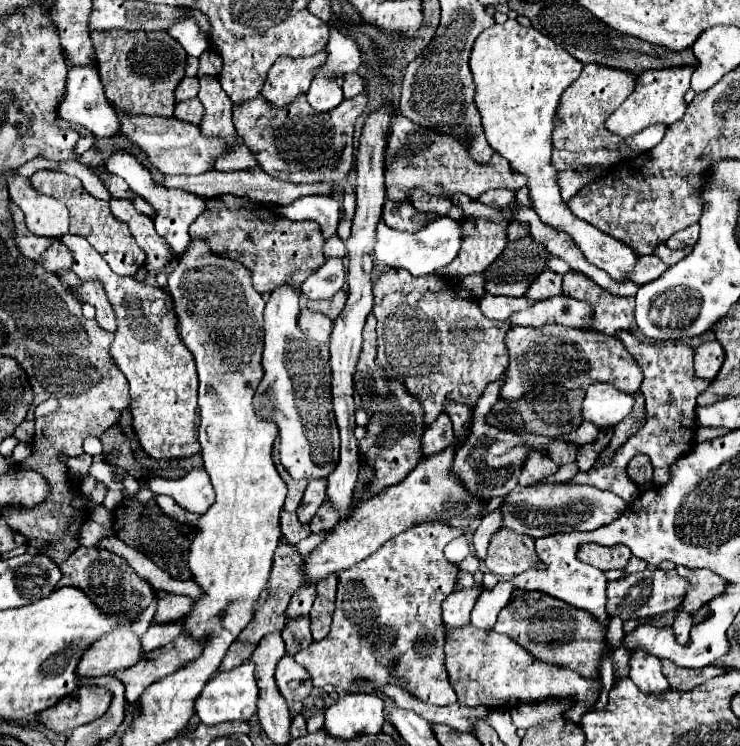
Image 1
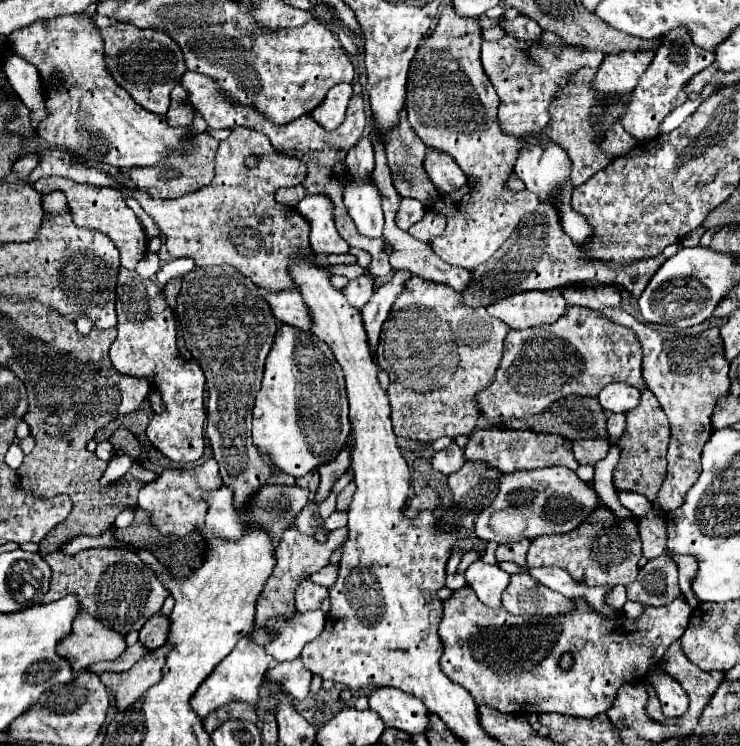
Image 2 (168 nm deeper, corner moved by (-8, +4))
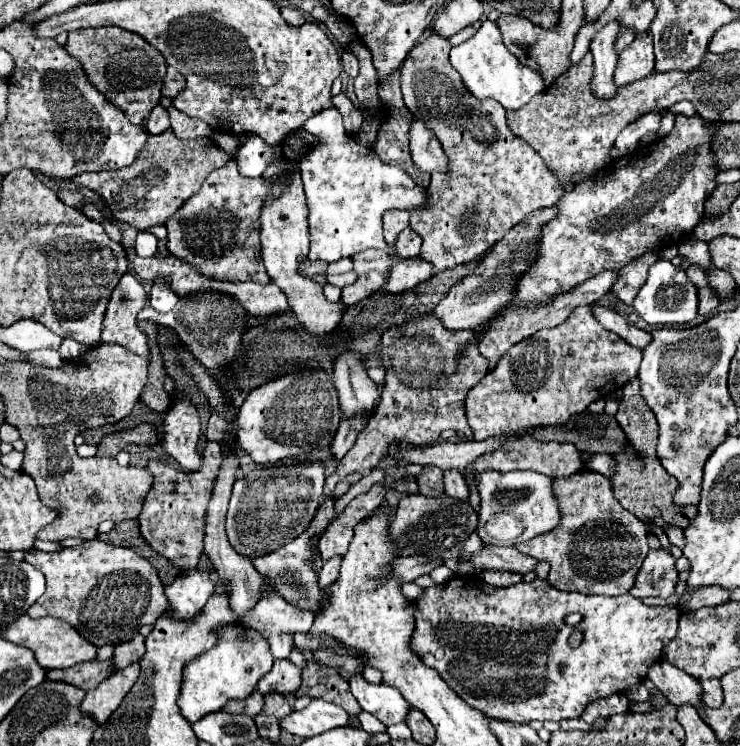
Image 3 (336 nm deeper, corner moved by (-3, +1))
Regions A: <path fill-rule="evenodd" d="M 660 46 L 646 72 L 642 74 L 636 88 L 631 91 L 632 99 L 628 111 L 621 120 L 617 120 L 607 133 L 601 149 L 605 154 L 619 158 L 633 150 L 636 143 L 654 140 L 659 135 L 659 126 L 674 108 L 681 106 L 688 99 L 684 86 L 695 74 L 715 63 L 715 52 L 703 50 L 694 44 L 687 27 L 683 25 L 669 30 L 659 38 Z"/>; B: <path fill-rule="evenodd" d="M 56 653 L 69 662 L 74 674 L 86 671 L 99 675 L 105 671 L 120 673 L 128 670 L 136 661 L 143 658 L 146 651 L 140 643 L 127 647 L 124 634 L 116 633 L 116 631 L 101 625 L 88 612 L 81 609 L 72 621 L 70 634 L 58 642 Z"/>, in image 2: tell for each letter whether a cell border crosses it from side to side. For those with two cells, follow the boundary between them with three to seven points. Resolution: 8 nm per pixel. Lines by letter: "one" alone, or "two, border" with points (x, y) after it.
A: two, border (620, 120), (621, 125), (637, 142)
B: two, border (127, 647), (118, 657), (111, 660), (97, 661), (88, 665), (85, 670)

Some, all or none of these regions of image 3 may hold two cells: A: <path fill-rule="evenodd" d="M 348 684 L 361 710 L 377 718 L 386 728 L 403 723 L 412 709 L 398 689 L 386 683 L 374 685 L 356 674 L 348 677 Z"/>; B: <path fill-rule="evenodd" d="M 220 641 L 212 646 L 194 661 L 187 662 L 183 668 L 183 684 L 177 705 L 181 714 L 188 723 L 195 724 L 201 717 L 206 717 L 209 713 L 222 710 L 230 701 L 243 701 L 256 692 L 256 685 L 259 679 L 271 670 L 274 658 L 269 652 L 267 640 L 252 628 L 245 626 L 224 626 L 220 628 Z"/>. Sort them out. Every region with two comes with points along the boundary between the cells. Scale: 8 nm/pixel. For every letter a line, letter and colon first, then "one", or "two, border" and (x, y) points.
A: one
B: one

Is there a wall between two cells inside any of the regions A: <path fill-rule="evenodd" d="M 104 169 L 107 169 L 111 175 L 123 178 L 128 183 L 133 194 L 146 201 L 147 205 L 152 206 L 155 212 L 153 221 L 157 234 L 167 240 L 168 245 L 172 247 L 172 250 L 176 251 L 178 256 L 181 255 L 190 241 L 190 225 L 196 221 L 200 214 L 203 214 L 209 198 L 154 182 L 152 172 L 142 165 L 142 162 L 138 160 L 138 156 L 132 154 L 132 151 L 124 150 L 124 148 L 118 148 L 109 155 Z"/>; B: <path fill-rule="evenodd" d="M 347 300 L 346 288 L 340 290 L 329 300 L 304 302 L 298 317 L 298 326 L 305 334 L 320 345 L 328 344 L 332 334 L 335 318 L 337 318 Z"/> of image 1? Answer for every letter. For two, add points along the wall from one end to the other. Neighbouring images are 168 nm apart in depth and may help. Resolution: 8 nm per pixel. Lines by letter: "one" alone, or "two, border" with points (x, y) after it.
A: one
B: two, border (304, 305), (312, 311), (318, 311), (327, 315), (332, 320)

